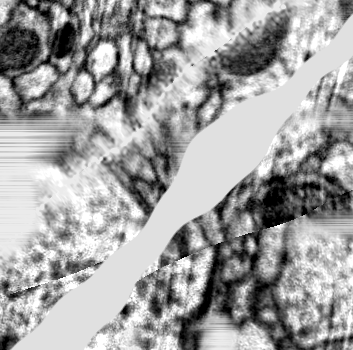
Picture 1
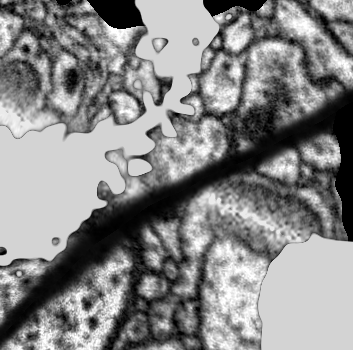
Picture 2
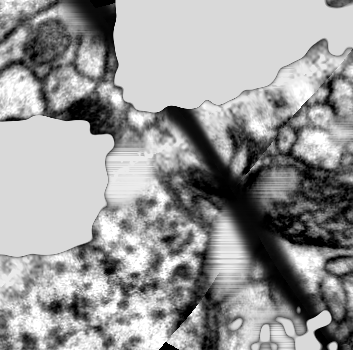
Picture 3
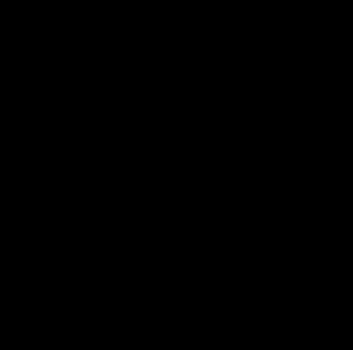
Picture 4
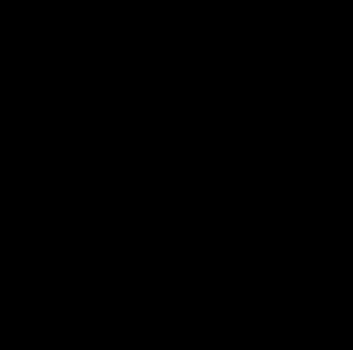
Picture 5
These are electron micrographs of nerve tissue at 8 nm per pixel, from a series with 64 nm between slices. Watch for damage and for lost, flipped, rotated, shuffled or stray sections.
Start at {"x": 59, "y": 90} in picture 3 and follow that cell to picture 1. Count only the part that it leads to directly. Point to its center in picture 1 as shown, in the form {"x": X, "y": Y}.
{"x": 36, "y": 84}

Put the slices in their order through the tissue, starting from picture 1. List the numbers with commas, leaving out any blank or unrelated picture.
1, 2, 3

